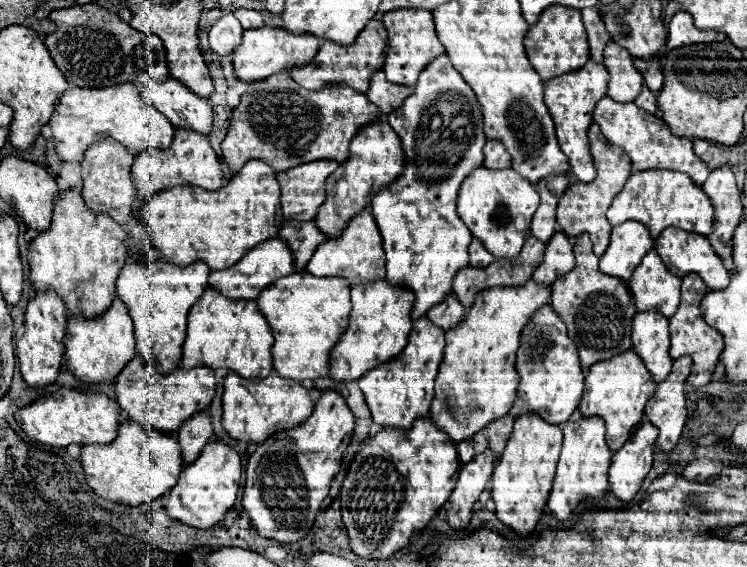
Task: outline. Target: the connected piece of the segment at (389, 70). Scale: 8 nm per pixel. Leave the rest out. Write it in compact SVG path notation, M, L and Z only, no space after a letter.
M400 8L398 12L388 12L386 18L382 18L382 24L388 32L388 52L386 52L386 62L384 62L386 80L394 84L414 86L418 72L422 72L422 68L428 62L432 62L436 56L444 54L444 48L434 30L432 12Z

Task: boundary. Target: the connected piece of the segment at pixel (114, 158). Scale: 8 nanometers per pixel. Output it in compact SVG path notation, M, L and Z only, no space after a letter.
M102 138L94 142L86 150L82 160L82 180L84 180L82 196L86 206L92 212L106 212L114 216L114 220L118 220L122 226L130 222L132 210L136 204L136 184L132 180L132 162L134 162L134 156L126 152L122 144L110 138Z

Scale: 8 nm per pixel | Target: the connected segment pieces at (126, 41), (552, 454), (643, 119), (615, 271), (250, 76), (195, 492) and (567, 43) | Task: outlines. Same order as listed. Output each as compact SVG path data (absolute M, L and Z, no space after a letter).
M94 2L54 10L50 14L50 20L54 20L58 28L46 36L46 48L60 72L74 86L104 88L122 82L142 82L146 78L164 80L168 76L166 52L162 48L162 42L154 36L152 42L146 42L144 32L136 32L118 14L102 10Z
M526 412L514 420L508 444L492 472L492 500L496 502L498 518L518 534L528 534L536 528L536 522L552 488L560 444L562 428L546 424L546 420L534 416L534 412Z
M604 96L594 108L594 122L600 126L600 132L610 144L620 146L622 150L628 152L632 160L632 172L652 170L652 168L678 170L678 172L686 172L696 184L704 184L710 174L708 166L694 154L690 138L674 136L658 116L648 114L646 110L638 108L634 102L622 104L612 100L610 96Z
M628 220L626 224L614 226L610 246L600 258L600 270L626 282L650 248L654 248L654 240L650 240L650 232L642 224Z
M262 26L262 28L250 28L242 36L242 44L234 50L234 68L236 76L240 80L252 82L252 80L264 80L270 74L276 74L280 70L308 64L314 58L314 52L318 52L322 40L318 36L294 36L292 32L286 32L286 28L274 28L274 26Z
M220 440L208 442L206 448L200 452L198 460L194 460L194 464L184 466L178 484L170 490L166 500L168 516L196 528L210 528L218 524L224 518L226 510L230 510L236 502L240 474L242 464L238 452Z
M562 6L546 8L546 12L542 12L542 16L538 18L538 24L534 24L534 28L528 28L524 48L530 64L540 74L542 80L550 80L560 74L578 70L590 60L586 30L582 26L580 12L574 12L574 8L562 8Z

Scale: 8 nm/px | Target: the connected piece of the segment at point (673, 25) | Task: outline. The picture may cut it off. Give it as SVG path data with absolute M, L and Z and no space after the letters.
M684 10L676 12L668 24L668 50L698 42L724 42L726 34L718 30L698 30L692 24L692 16Z

